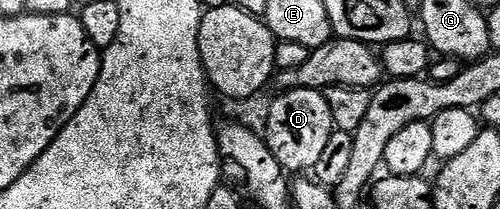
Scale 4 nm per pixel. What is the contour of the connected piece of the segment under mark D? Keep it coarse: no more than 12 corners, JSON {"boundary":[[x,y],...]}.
{"boundary":[[283,91],[267,144],[288,173],[321,161],[334,131],[323,91]]}

